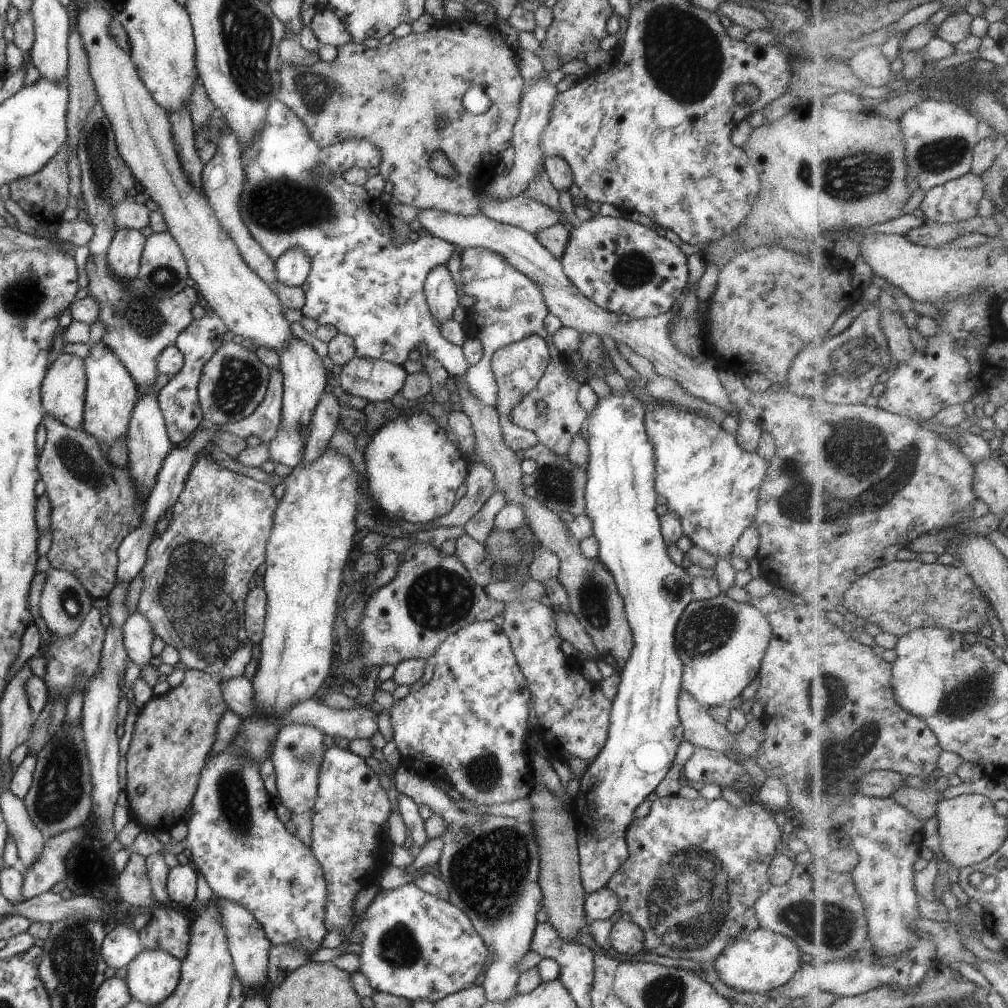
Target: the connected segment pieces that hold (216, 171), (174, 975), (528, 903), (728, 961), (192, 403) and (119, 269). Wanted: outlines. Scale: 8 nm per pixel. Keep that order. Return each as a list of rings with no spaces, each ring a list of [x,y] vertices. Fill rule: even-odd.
[[[227,127],[226,131],[220,132],[217,148],[214,155],[203,165],[201,171],[202,192],[207,197],[212,211],[219,221],[220,227],[229,235],[229,238],[238,248],[243,262],[259,277],[268,287],[277,295],[283,309],[300,309],[303,306],[305,297],[303,289],[299,287],[290,287],[281,284],[276,279],[274,262],[263,252],[263,249],[256,243],[256,240],[249,234],[247,227],[243,224],[240,213],[239,195],[242,194],[242,162],[240,157],[242,152],[235,141],[236,135]]]
[[[142,948],[141,952],[127,963],[125,984],[133,1000],[146,1005],[154,1005],[173,992],[178,983],[179,973],[180,960],[178,958],[161,949]]]
[[[399,764],[399,766],[394,770],[393,784],[395,789],[411,798],[415,804],[425,804],[425,806],[429,806],[433,813],[438,814],[441,818],[446,822],[445,832],[441,835],[442,838],[442,848],[441,854],[436,862],[439,870],[440,878],[444,882],[444,885],[447,887],[448,892],[448,901],[456,907],[459,907],[459,910],[467,916],[467,918],[471,921],[472,927],[475,929],[475,932],[479,935],[479,938],[484,942],[484,944],[491,950],[492,956],[483,974],[483,982],[480,984],[483,987],[484,995],[487,1001],[497,1001],[502,1003],[506,1001],[508,998],[511,998],[516,994],[515,985],[517,977],[519,973],[515,967],[517,966],[517,962],[527,954],[527,951],[530,950],[530,942],[532,934],[534,933],[535,925],[538,923],[535,919],[535,913],[543,909],[542,906],[542,892],[538,883],[539,880],[539,853],[538,846],[532,831],[532,826],[530,822],[519,822],[513,817],[500,817],[490,814],[480,814],[480,815],[471,815],[469,813],[462,812],[458,808],[456,808],[451,802],[451,799],[444,794],[439,788],[435,787],[435,782],[429,780],[428,778],[423,778],[423,776],[417,774],[412,769],[409,769],[404,764]]]
[[[769,929],[741,931],[715,957],[713,962],[716,976],[729,988],[739,992],[765,995],[779,985],[785,984],[795,974],[804,959],[799,947],[788,936]]]
[[[213,311],[204,312],[202,318],[193,319],[186,327],[183,327],[175,339],[174,345],[181,351],[183,357],[181,368],[156,394],[156,401],[164,418],[168,439],[175,447],[183,445],[195,431],[204,425],[202,408],[198,401],[198,380],[202,366],[219,348],[220,338],[225,331],[226,326],[219,315]]]
[[[117,229],[108,244],[106,261],[120,281],[137,277],[140,254],[146,238],[139,229]]]

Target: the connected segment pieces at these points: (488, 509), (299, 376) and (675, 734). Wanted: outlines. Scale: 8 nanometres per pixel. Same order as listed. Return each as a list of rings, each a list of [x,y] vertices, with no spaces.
[[[503,492],[491,494],[483,506],[463,524],[464,532],[477,543],[483,543],[492,530],[495,514],[505,503]]]
[[[291,337],[284,349],[278,352],[279,367],[282,374],[282,409],[279,428],[275,436],[268,440],[268,460],[273,464],[286,464],[293,468],[299,464],[303,447],[307,438],[307,428],[310,423],[313,409],[322,397],[322,392],[330,375],[323,369],[321,357],[315,353],[313,347],[298,337]]]
[[[628,386],[625,394],[617,395],[610,390],[609,397],[598,400],[597,406],[588,412],[584,425],[588,434],[584,515],[591,519],[592,534],[598,542],[597,558],[613,575],[632,634],[632,649],[619,673],[620,681],[611,700],[605,742],[581,775],[579,789],[569,802],[569,811],[574,818],[580,883],[585,896],[605,887],[609,877],[627,858],[626,828],[634,819],[633,811],[661,782],[672,765],[679,742],[683,740],[682,726],[676,713],[682,662],[675,650],[674,632],[683,608],[692,601],[689,590],[692,578],[685,569],[675,565],[665,551],[658,515],[654,510],[658,495],[653,488],[655,463],[653,445],[644,429],[644,412]]]

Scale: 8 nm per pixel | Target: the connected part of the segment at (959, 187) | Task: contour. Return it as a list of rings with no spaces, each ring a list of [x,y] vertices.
[[[971,172],[961,178],[939,185],[925,193],[919,208],[925,214],[926,220],[935,223],[951,225],[961,221],[971,220],[978,215],[982,200],[987,198],[985,194],[986,182],[975,173]]]

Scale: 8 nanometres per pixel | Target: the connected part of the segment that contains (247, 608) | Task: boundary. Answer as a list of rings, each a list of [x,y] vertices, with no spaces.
[[[256,586],[247,591],[244,600],[244,629],[252,644],[259,644],[263,636],[266,594],[264,588]]]

